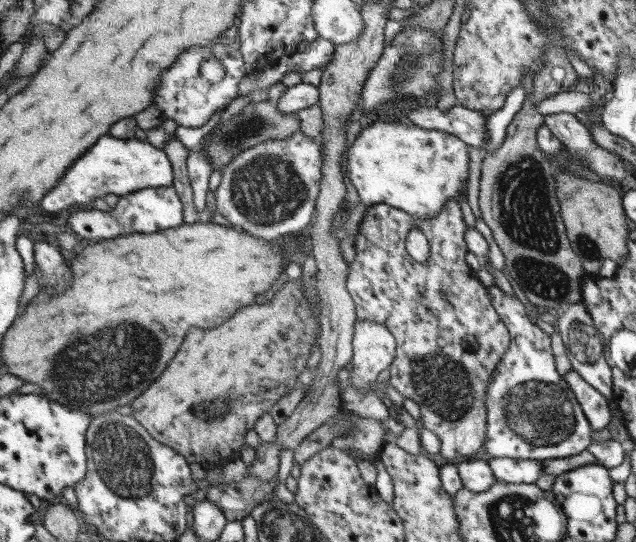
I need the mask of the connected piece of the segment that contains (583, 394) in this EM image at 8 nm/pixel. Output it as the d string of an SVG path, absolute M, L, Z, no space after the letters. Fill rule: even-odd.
M569 370L563 379L571 388L582 414L586 417L592 430L601 431L610 423L610 412L607 399L595 391L576 371Z

